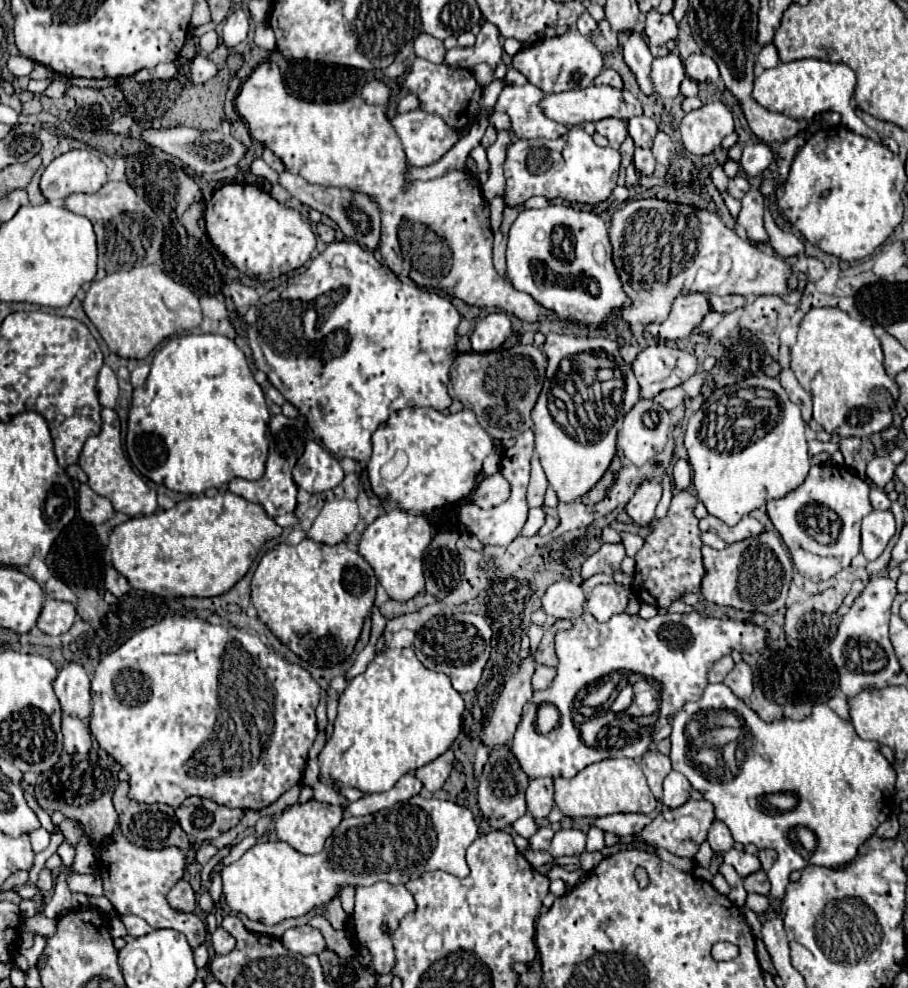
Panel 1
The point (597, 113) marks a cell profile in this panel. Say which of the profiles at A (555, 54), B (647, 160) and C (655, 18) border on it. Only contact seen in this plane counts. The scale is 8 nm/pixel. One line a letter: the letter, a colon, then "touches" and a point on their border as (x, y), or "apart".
A: touches (567, 90)
B: apart
C: apart

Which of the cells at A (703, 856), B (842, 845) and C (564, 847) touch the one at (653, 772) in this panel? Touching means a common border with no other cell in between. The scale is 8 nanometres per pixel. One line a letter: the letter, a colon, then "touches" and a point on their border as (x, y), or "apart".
A: apart
B: touches (670, 762)
C: apart

